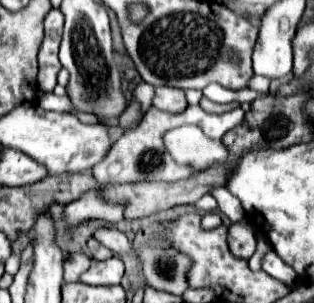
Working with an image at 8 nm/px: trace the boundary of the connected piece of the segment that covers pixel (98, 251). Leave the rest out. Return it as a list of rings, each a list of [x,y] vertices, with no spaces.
[[[88,238],[88,250],[92,252],[94,260],[104,260],[104,258],[110,258],[112,256],[112,252],[106,250],[96,238]]]

